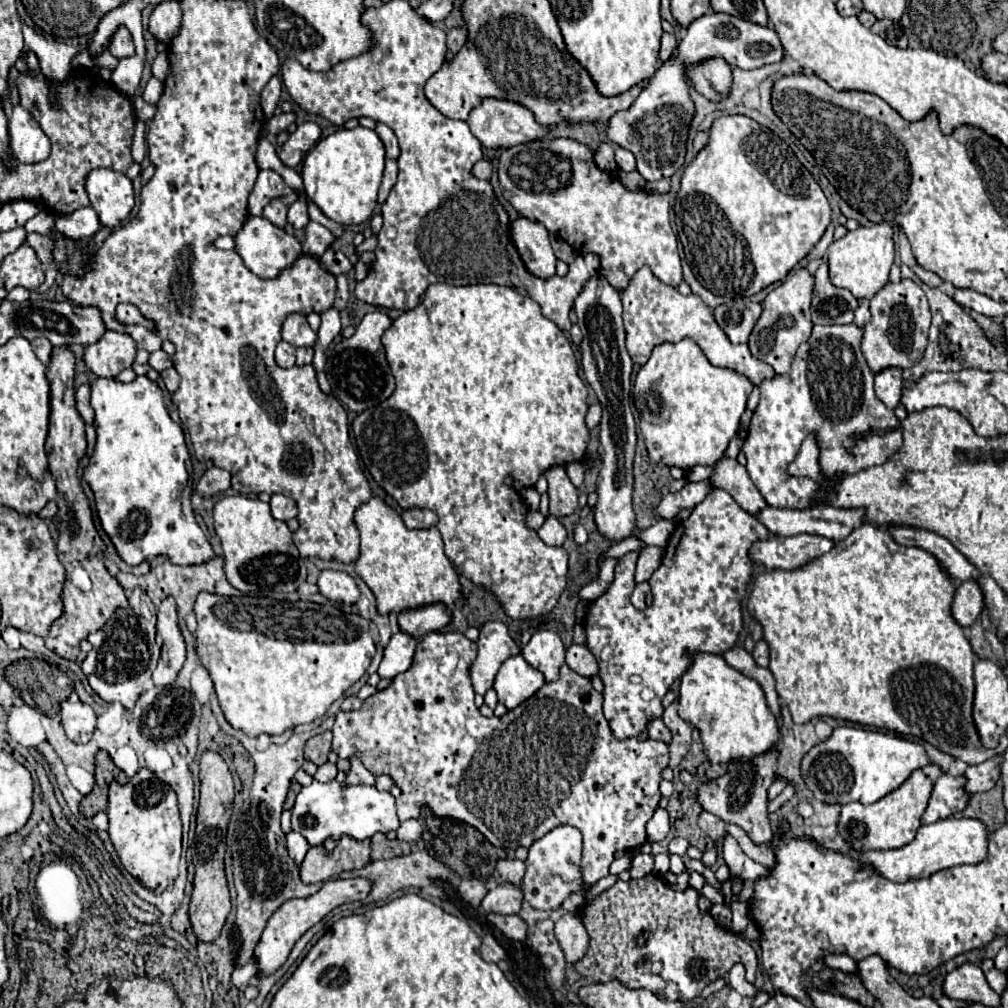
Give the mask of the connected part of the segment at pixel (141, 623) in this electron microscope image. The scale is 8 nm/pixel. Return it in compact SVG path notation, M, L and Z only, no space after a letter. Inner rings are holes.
M134 588L128 594L128 606L116 608L112 618L96 630L88 634L88 642L92 650L82 662L82 672L88 678L90 688L104 700L104 702L120 702L124 708L134 708L138 696L144 692L144 682L150 678L152 670L156 668L160 646L154 640L156 626L156 608L148 594L142 588Z

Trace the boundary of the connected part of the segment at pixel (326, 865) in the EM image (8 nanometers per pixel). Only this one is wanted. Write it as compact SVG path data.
M340 838L340 842L336 842L336 848L332 852L326 852L326 848L322 844L312 846L300 864L300 878L304 884L326 882L344 870L356 870L356 868L366 866L368 862L370 862L370 840L356 842L354 838Z

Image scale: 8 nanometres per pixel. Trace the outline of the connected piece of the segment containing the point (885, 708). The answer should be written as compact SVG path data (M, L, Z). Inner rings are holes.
M862 524L860 528L856 528L846 540L838 542L828 554L804 564L798 570L772 570L766 574L760 574L754 582L750 600L748 600L748 612L764 626L764 640L770 646L770 670L776 678L776 692L778 696L788 704L790 712L792 712L792 720L796 724L804 724L812 718L818 716L830 716L836 720L850 720L850 722L858 722L864 726L876 726L876 728L886 728L886 730L894 730L898 734L904 736L916 736L922 738L926 742L930 742L932 746L936 746L938 750L950 754L952 758L958 758L962 762L966 762L968 766L972 764L980 764L996 754L1002 754L1006 750L1006 744L1000 744L996 750L984 748L978 736L978 750L976 750L976 726L974 726L974 718L972 718L972 700L974 700L974 678L973 667L976 655L968 642L968 638L964 636L964 628L954 620L952 616L952 598L954 598L956 586L954 580L944 572L944 568L940 566L940 560L930 554L924 548L916 548L916 546L900 546L892 540L892 536L872 524Z

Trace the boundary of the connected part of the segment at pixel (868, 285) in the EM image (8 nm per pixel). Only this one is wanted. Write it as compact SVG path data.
M882 222L882 224L858 226L844 238L834 240L828 246L830 282L838 288L850 290L858 300L870 300L872 294L876 294L876 290L880 290L888 282L890 266L894 264L896 253L892 234L894 234L892 226Z

